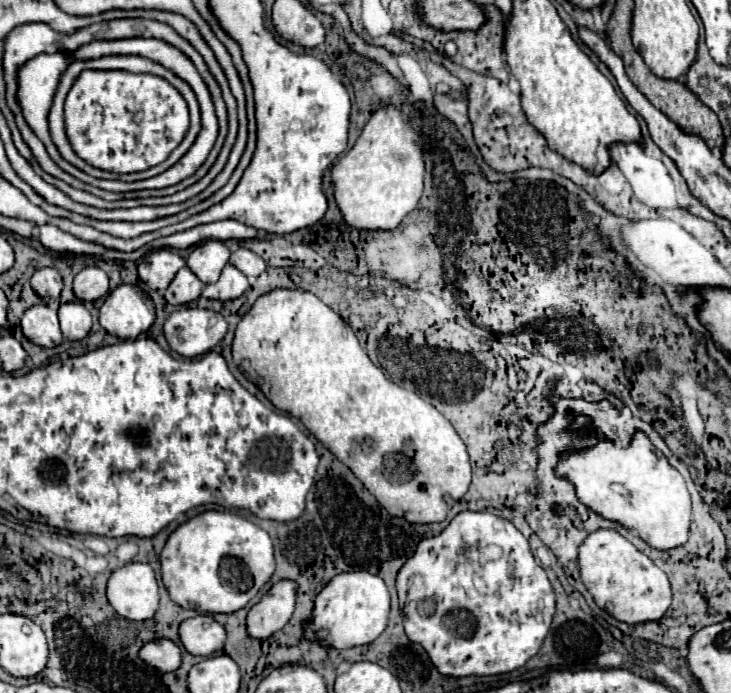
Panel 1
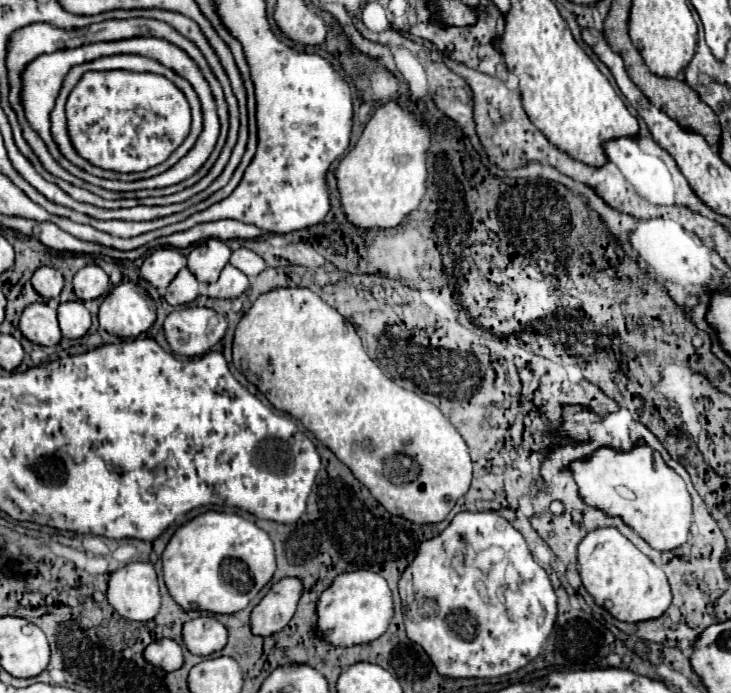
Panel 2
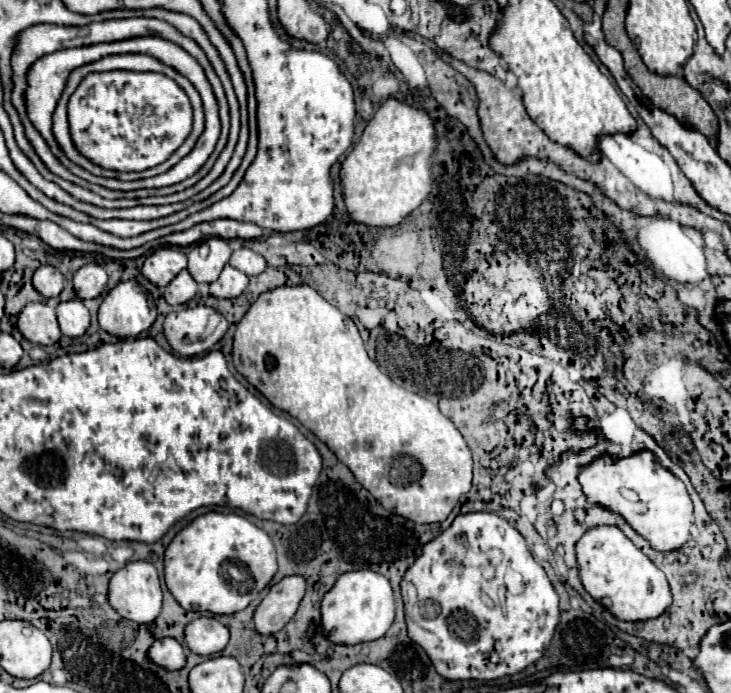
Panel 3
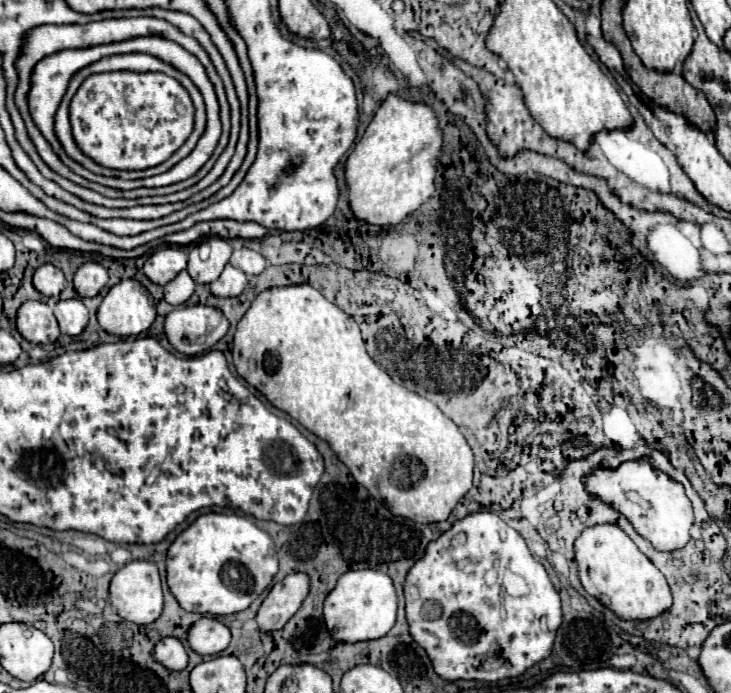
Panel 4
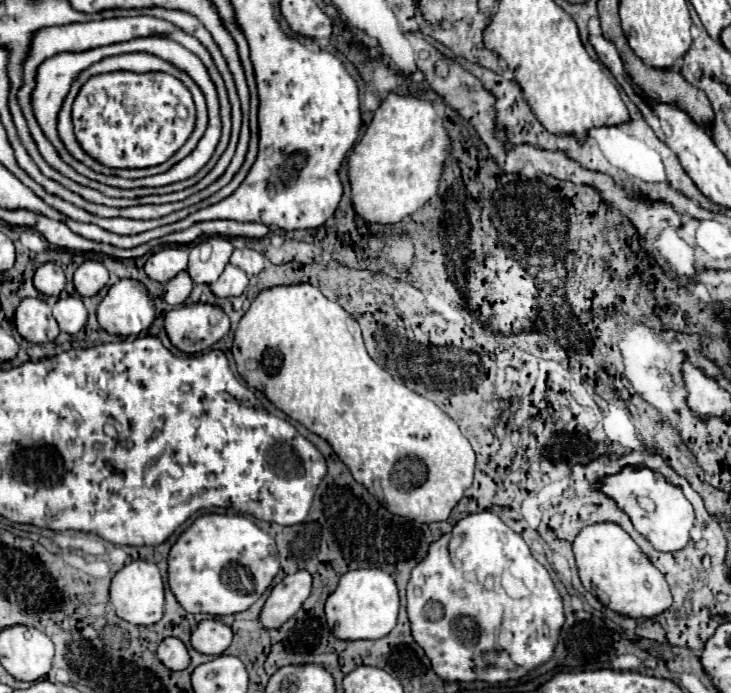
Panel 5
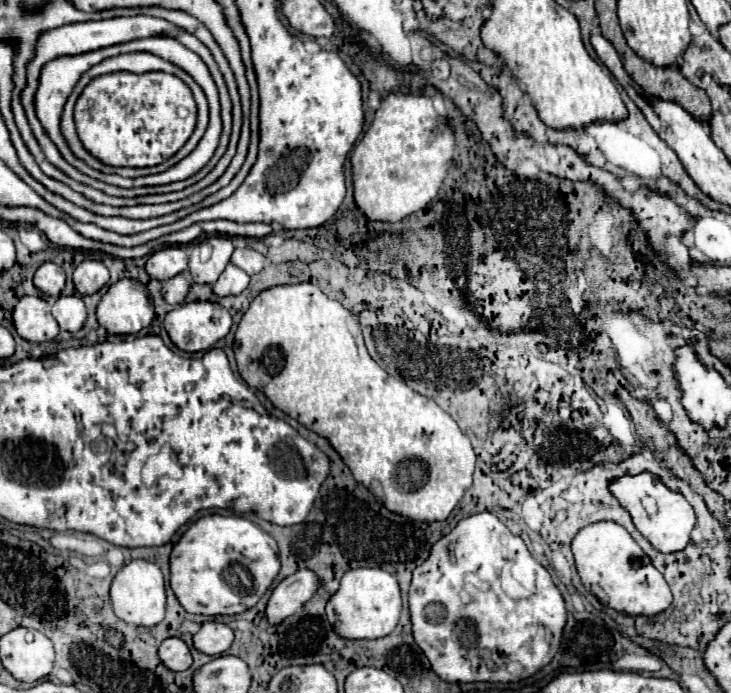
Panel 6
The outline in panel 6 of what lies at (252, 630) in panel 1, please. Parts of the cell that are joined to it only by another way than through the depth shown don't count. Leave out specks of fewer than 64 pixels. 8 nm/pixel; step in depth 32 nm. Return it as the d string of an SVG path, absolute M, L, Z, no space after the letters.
M298 570L292 576L284 578L274 590L272 596L266 604L266 614L264 618L268 624L276 626L288 616L292 616L298 608L304 606L304 602L310 600L314 590L318 588L316 574L312 570Z

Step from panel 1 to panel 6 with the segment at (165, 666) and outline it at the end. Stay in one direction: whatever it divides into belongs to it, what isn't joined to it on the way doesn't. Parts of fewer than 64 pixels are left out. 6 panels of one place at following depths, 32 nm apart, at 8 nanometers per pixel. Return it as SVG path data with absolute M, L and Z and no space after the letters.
M166 638L166 640L160 644L158 656L160 656L162 664L164 664L166 668L174 670L174 672L186 670L186 668L192 664L190 650L188 650L188 646L184 644L184 640L180 640L180 638Z

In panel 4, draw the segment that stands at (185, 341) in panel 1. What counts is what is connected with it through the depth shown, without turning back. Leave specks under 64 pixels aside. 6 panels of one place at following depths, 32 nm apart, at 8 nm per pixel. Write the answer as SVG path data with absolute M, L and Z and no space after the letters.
M202 304L172 310L164 320L168 342L186 356L210 350L228 332L228 326L230 324L220 310Z

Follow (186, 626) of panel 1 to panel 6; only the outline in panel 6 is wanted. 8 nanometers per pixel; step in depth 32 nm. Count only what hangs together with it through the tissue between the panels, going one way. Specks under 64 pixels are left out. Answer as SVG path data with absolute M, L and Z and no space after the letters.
M206 620L206 622L202 622L200 630L192 636L192 640L194 640L194 648L198 652L210 654L210 656L220 656L232 646L234 632L232 632L232 628L228 628L222 622Z

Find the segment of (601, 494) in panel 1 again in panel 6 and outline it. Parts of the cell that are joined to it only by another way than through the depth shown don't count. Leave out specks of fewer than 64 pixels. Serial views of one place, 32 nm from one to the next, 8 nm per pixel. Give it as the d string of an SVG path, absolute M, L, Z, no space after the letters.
M640 472L636 476L624 474L620 478L614 478L608 482L608 490L614 494L614 498L620 502L622 508L628 510L632 516L632 522L636 530L660 552L680 552L690 542L690 530L694 528L696 516L688 500L676 492L670 490L658 476L650 472Z

